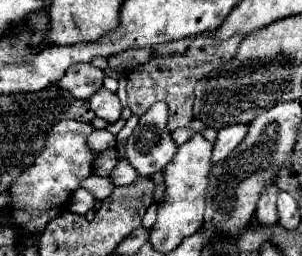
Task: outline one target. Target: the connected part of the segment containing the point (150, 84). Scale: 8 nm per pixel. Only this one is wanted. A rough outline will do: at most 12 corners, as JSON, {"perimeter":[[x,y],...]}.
{"perimeter":[[244,35],[196,37],[128,75],[130,111],[170,107],[168,127],[194,119],[194,87],[230,61]]}

